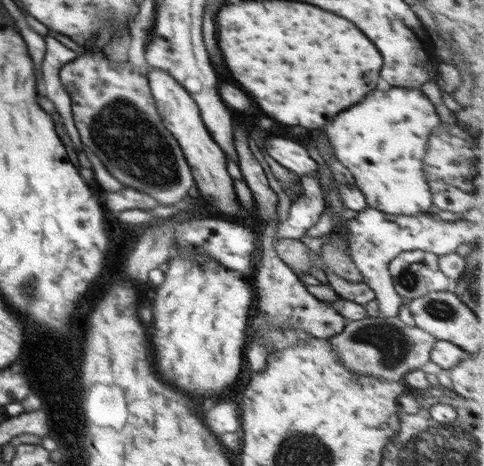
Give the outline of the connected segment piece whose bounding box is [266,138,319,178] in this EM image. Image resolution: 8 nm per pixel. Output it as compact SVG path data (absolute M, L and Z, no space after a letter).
M272 138L272 140L268 140L266 150L268 155L276 160L276 162L280 163L284 168L291 170L300 178L308 176L308 174L314 174L314 172L319 172L318 164L316 160L310 157L307 148L292 142L292 140Z

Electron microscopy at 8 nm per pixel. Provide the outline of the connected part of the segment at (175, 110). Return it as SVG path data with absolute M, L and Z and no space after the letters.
M149 68L146 78L149 81L158 114L160 114L164 126L170 130L170 134L176 138L182 148L184 158L186 158L195 183L204 198L203 201L216 208L219 215L223 213L232 215L241 211L242 207L238 204L232 177L226 170L226 153L208 132L194 98L180 87L180 84L165 70Z

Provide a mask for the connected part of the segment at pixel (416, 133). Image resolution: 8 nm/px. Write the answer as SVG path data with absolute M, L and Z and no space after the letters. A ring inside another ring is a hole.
M392 87L386 92L372 90L362 102L340 112L324 130L336 158L350 171L368 207L412 216L432 208L432 191L422 162L428 140L440 122L434 105L422 90Z

